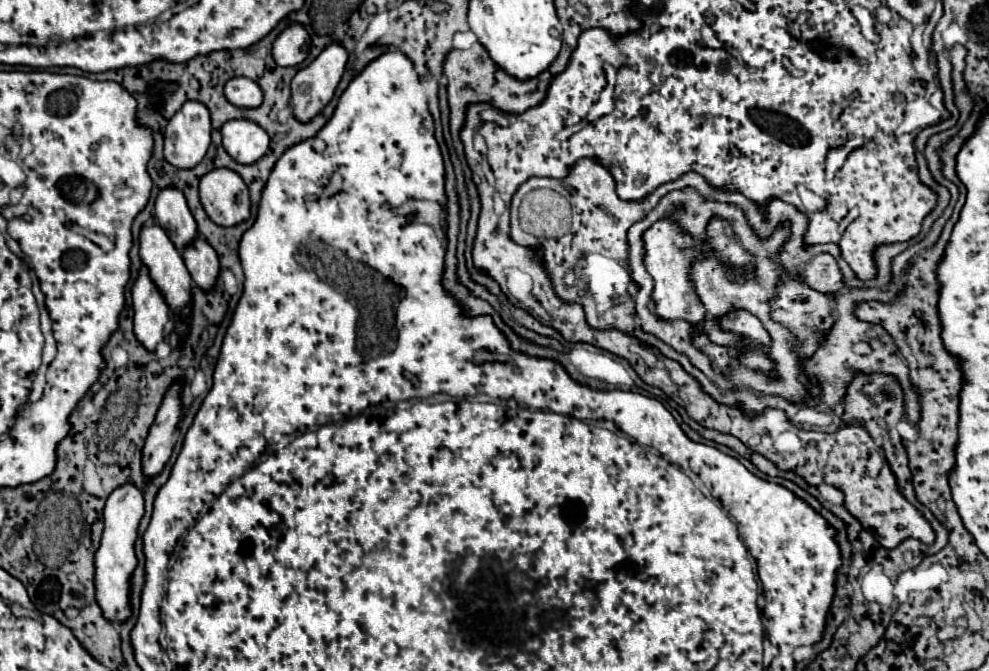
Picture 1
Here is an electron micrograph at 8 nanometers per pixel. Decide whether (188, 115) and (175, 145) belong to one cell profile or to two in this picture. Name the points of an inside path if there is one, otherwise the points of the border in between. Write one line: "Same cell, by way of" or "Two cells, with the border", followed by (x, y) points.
Same cell, by way of (184, 135)

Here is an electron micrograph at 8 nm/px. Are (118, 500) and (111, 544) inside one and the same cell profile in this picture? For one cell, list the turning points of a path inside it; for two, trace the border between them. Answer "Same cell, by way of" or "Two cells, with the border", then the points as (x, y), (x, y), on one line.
Same cell, by way of (114, 521)

